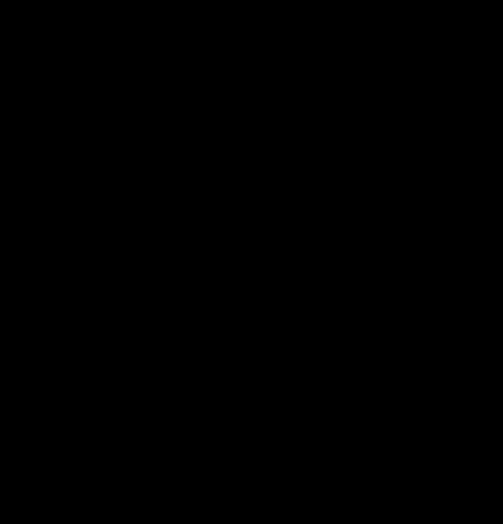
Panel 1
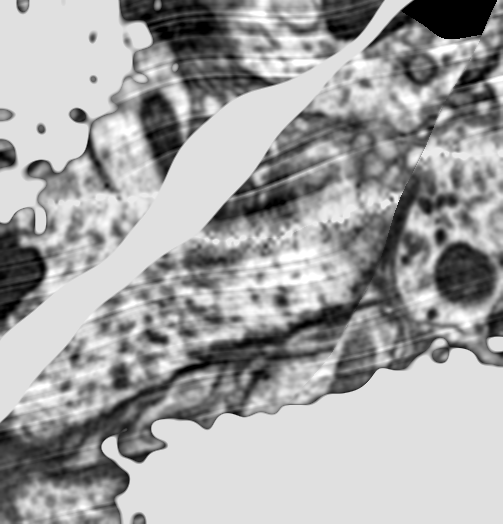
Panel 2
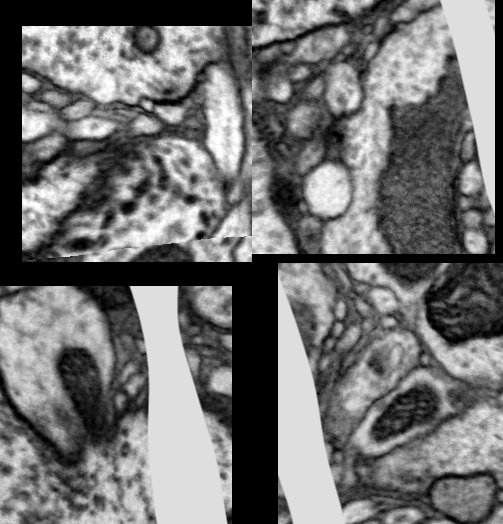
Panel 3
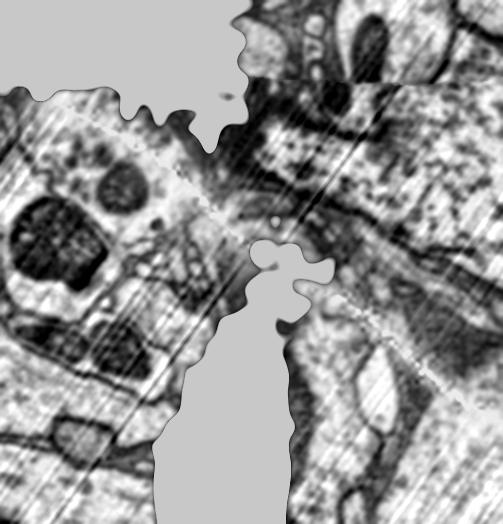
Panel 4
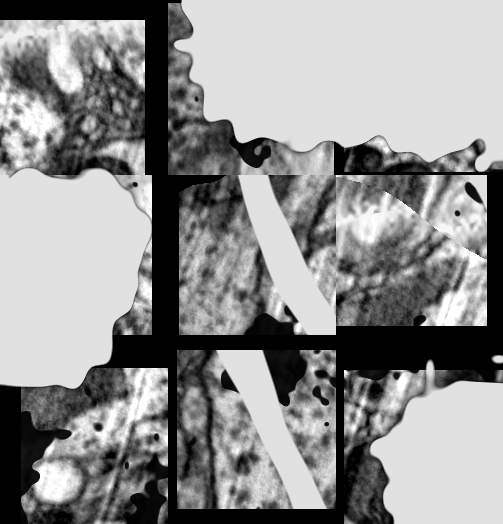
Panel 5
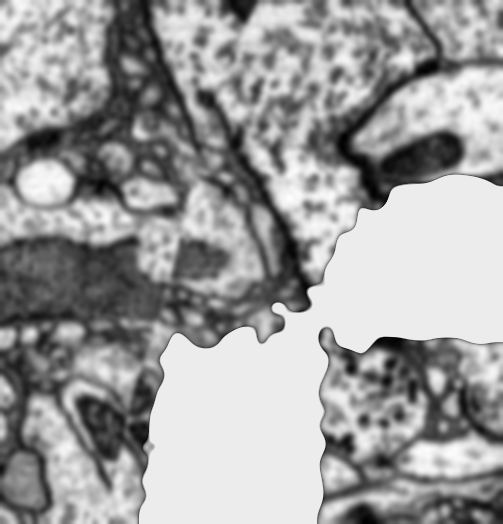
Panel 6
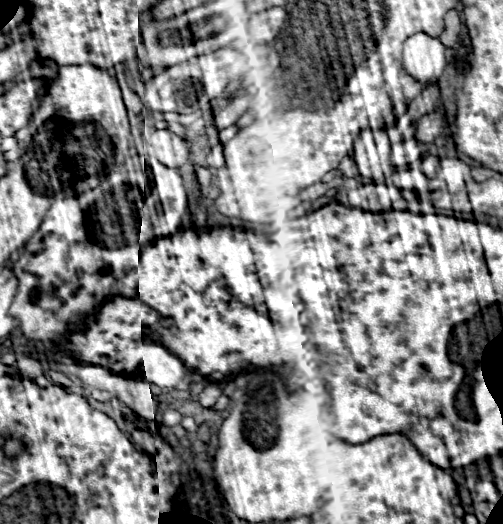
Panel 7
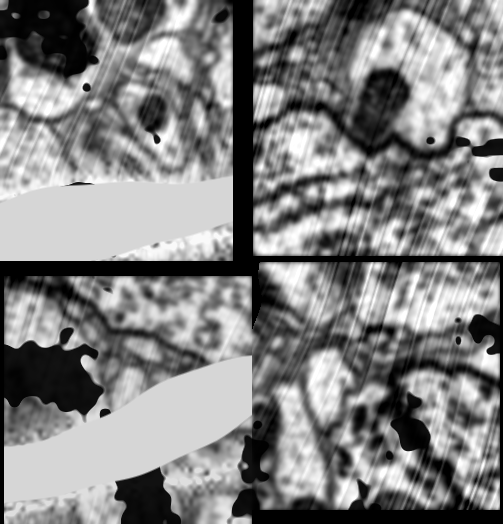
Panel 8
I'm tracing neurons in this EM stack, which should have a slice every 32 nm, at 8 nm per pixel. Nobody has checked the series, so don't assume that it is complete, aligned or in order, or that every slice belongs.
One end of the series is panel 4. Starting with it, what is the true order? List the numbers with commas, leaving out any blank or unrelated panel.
4, 2, 6, 3, 5, 7, 8

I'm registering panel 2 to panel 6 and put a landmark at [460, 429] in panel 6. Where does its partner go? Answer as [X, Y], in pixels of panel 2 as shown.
[486, 91]

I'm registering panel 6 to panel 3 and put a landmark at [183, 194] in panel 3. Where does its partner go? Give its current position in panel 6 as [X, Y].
[367, 414]

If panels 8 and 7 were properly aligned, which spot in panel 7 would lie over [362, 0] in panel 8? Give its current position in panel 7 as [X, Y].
[203, 499]

